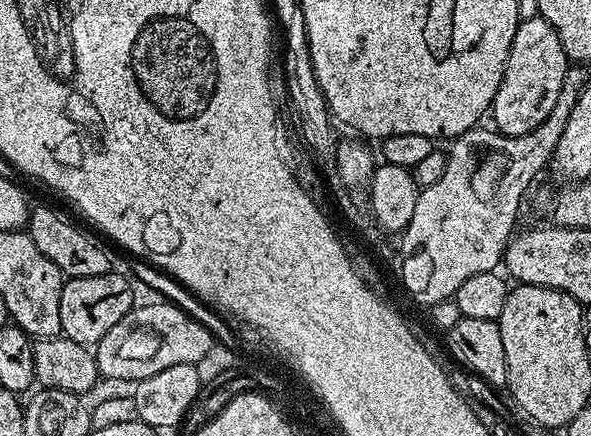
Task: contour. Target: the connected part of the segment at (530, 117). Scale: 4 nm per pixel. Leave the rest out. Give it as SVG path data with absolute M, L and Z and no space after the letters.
M540 17L521 19L515 29L515 41L511 41L503 81L493 98L492 126L502 135L522 135L543 125L559 101L559 89L563 89L563 77L570 66L563 41L559 41L559 33L555 33L548 21Z

